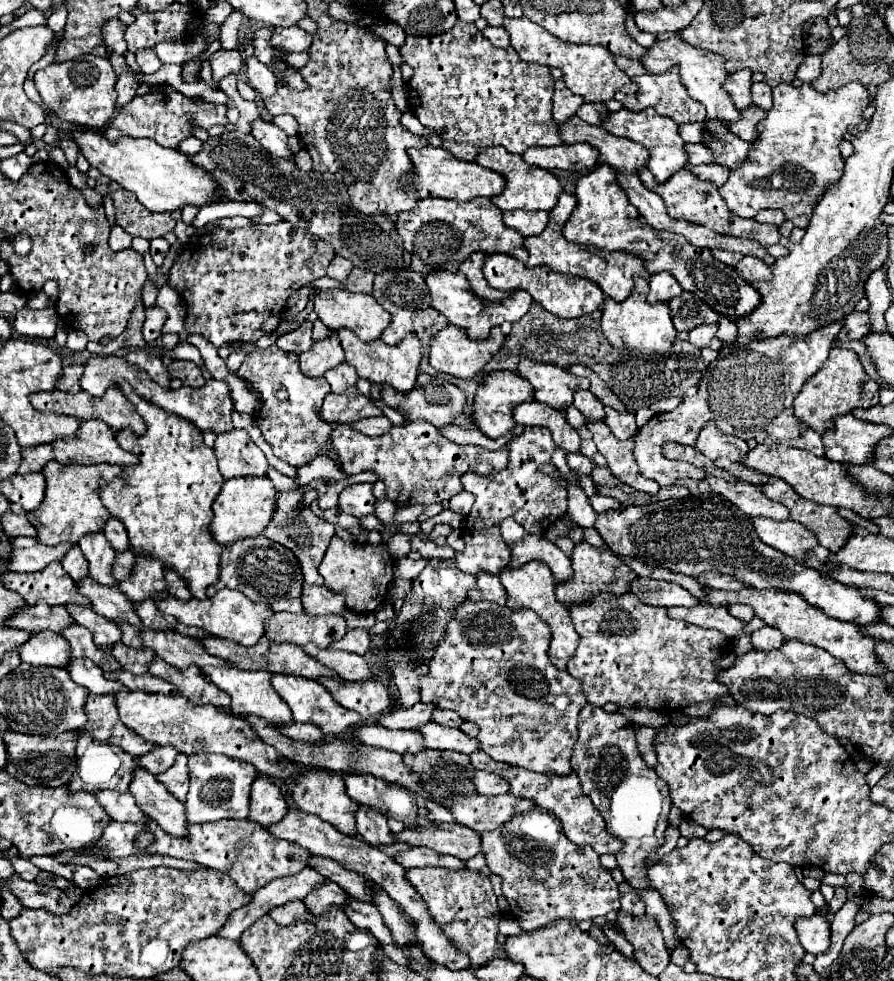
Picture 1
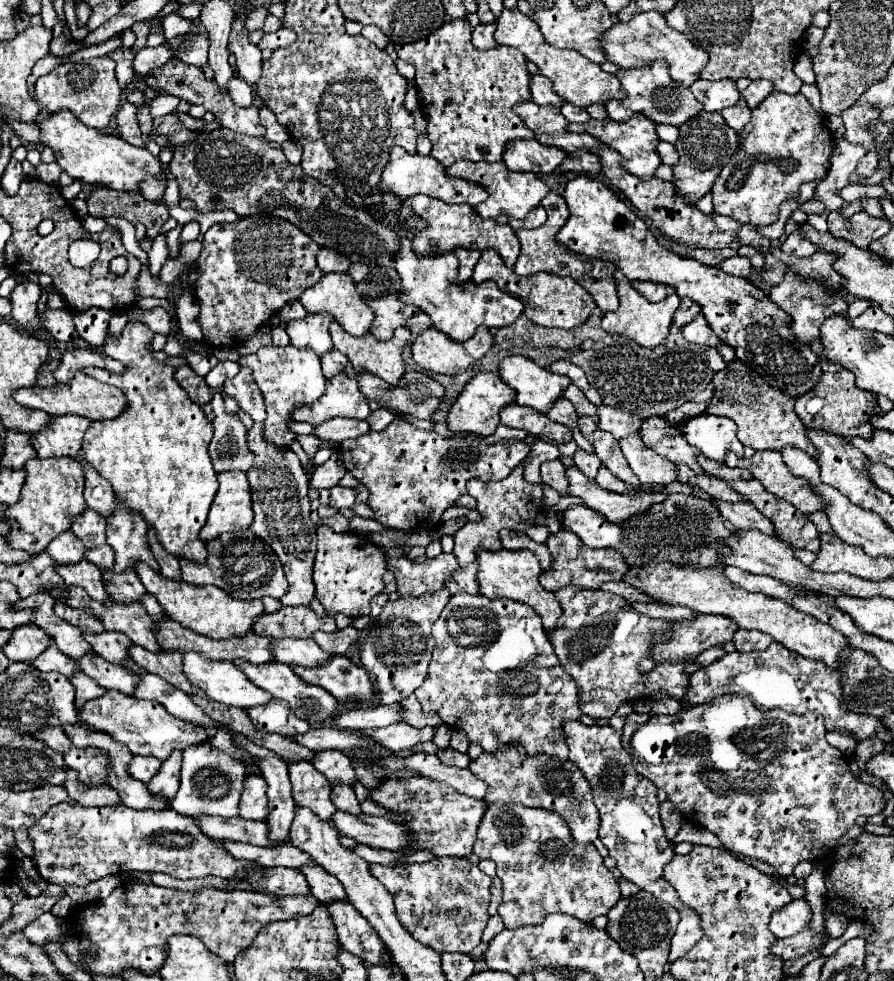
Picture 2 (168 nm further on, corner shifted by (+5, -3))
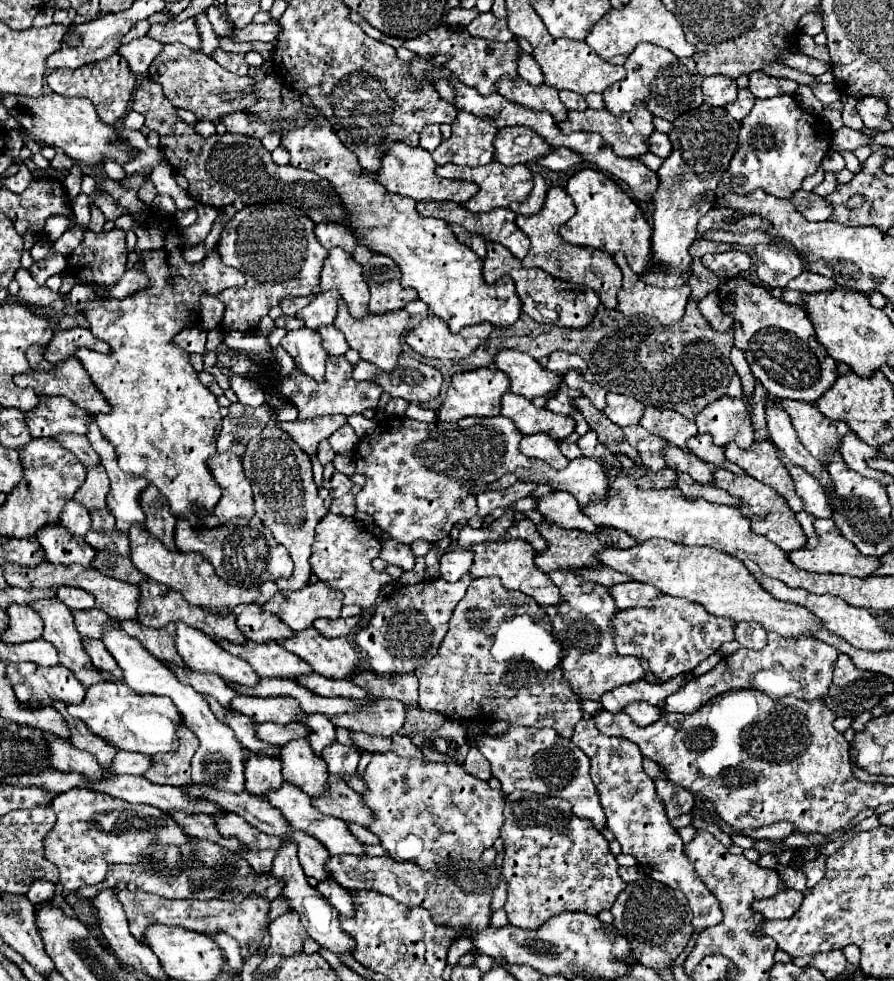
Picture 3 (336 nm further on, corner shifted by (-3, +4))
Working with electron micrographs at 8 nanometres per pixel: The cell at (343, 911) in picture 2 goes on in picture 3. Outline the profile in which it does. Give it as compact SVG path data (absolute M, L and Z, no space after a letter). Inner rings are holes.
M328 878L324 882L318 882L316 890L342 914L342 916L354 916L356 908L354 908L354 900L350 896L350 890L336 884L336 880Z

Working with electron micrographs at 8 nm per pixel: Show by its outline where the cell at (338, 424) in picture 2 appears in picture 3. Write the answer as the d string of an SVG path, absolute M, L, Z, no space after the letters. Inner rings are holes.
M320 416L320 418L312 418L312 420L294 420L294 422L280 422L280 428L284 432L288 432L294 442L304 448L304 452L314 458L316 456L316 448L322 440L330 438L332 432L336 432L338 428L342 428L344 424L348 424L346 416Z

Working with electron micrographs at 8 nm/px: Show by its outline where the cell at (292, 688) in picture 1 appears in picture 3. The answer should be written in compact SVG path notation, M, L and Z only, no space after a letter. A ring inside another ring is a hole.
M220 640L218 644L224 650L232 652L234 656L244 658L260 678L290 678L290 680L296 680L296 676L312 674L312 668L304 660L300 660L296 654L284 650L284 646L280 646L278 642L232 644L228 640Z

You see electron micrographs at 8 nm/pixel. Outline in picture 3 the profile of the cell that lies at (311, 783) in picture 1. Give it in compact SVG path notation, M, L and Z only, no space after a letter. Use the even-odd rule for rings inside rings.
M300 738L280 748L284 780L296 784L308 796L316 798L328 790L328 770L320 756L316 756L310 744Z

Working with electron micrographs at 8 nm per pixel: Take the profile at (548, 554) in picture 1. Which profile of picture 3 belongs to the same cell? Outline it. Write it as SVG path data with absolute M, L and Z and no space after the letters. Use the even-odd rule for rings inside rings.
M522 520L522 522L512 524L512 526L508 528L508 532L504 534L504 540L512 540L512 538L520 538L520 540L530 542L530 544L536 548L538 554L544 552L544 548L548 548L548 542L540 536L536 524L530 522L530 520Z

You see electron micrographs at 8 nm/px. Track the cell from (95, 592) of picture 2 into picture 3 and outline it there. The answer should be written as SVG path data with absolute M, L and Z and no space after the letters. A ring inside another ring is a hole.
M60 524L42 528L36 540L44 548L46 560L52 564L80 564L90 568L96 558L96 550L92 546L80 538L72 538Z

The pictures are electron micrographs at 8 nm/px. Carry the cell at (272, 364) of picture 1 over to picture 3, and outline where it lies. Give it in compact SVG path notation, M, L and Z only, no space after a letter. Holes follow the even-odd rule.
M310 328L290 330L282 338L280 346L294 358L296 368L300 368L300 372L314 376L314 380L324 380L328 354L322 348L322 340L316 330Z

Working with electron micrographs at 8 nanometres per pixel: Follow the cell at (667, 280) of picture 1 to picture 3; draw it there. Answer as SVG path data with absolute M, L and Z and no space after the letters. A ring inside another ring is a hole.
M702 104L700 108L676 118L674 130L668 134L672 140L672 154L658 170L660 188L654 196L656 206L652 248L658 248L654 256L660 264L668 266L668 270L664 268L664 272L660 270L644 274L642 280L646 284L660 288L680 288L688 284L692 262L688 248L696 238L698 220L712 208L708 196L712 196L712 192L720 184L722 174L728 170L728 164L738 146L738 132L740 124L732 120L724 108L714 108L708 104ZM700 196L704 196L704 200L700 200Z

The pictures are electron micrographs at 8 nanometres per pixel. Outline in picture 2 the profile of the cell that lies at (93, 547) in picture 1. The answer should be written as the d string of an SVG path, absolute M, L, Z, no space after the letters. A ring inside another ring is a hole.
M84 509L80 515L76 515L72 523L72 533L86 547L98 547L106 543L106 519L92 509Z

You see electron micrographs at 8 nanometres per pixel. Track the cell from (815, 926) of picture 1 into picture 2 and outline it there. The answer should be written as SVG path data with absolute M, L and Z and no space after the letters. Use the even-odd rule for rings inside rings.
M794 899L792 903L772 913L768 929L776 937L790 937L790 935L796 935L796 931L804 929L810 923L810 919L812 919L810 905L804 899Z

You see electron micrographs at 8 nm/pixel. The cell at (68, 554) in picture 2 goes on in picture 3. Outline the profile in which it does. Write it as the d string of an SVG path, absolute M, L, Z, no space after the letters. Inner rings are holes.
M74 500L64 506L64 510L62 510L62 514L60 514L60 524L62 524L62 528L66 528L68 534L74 536L74 538L86 538L88 530L92 528L88 510L86 510L82 504L76 504Z

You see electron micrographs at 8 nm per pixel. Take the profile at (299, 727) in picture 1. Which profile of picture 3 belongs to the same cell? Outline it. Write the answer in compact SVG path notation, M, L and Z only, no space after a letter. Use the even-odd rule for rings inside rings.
M236 696L232 700L232 710L246 714L252 718L252 722L274 722L280 726L302 722L306 718L304 712L300 712L300 704L288 696L270 696L270 698L258 698L258 696Z

